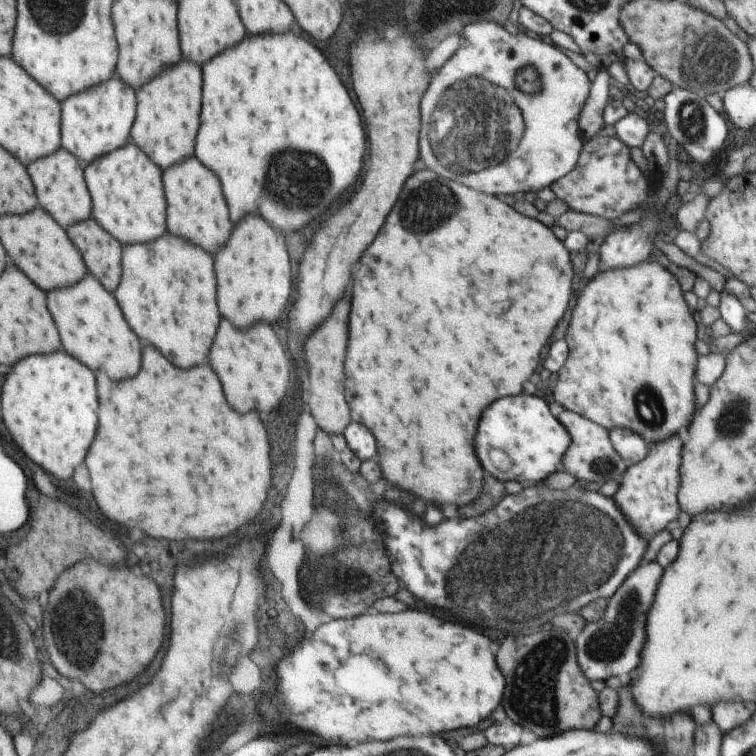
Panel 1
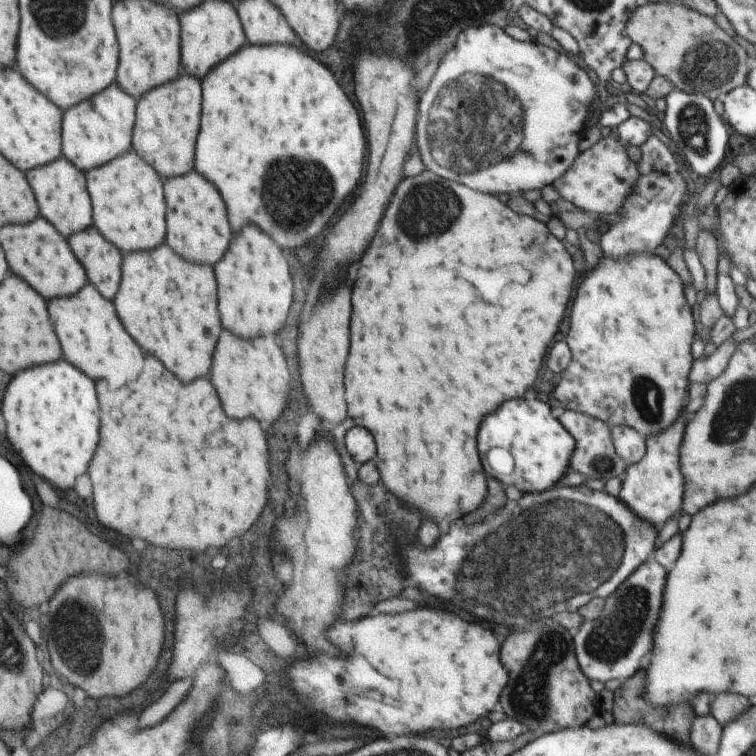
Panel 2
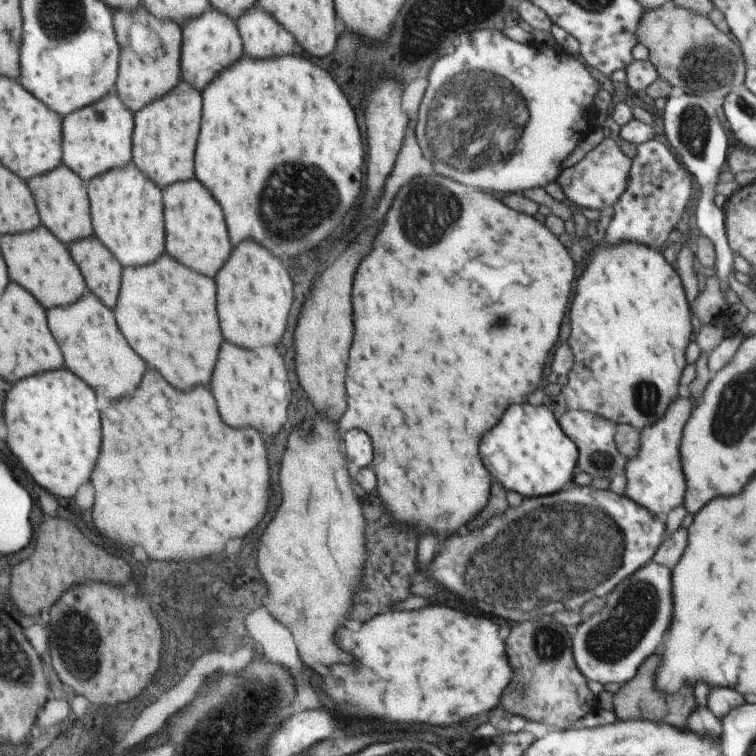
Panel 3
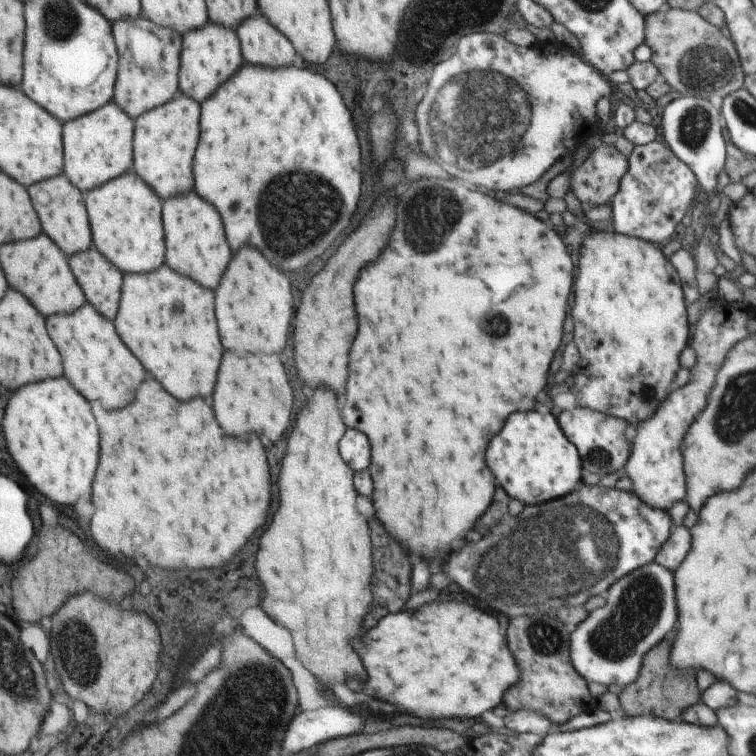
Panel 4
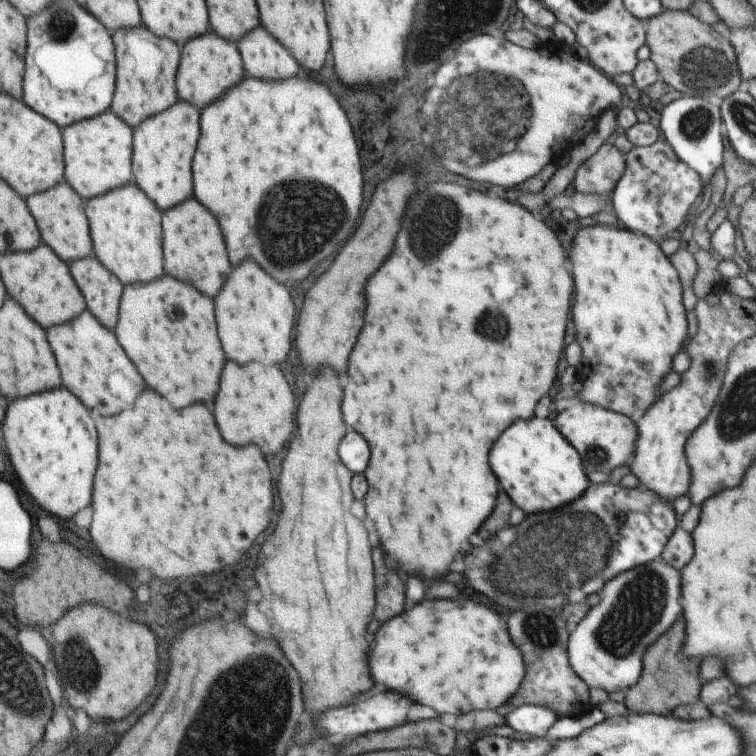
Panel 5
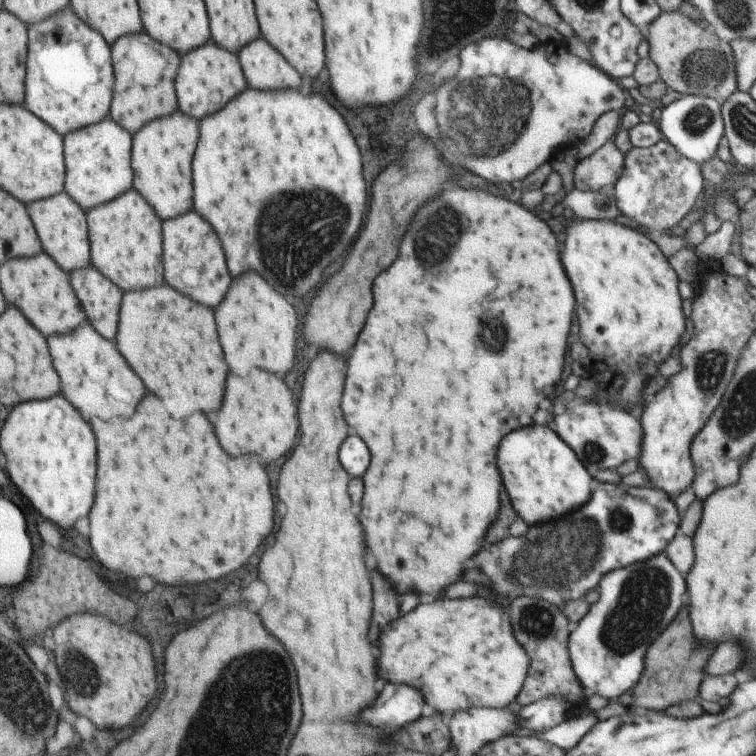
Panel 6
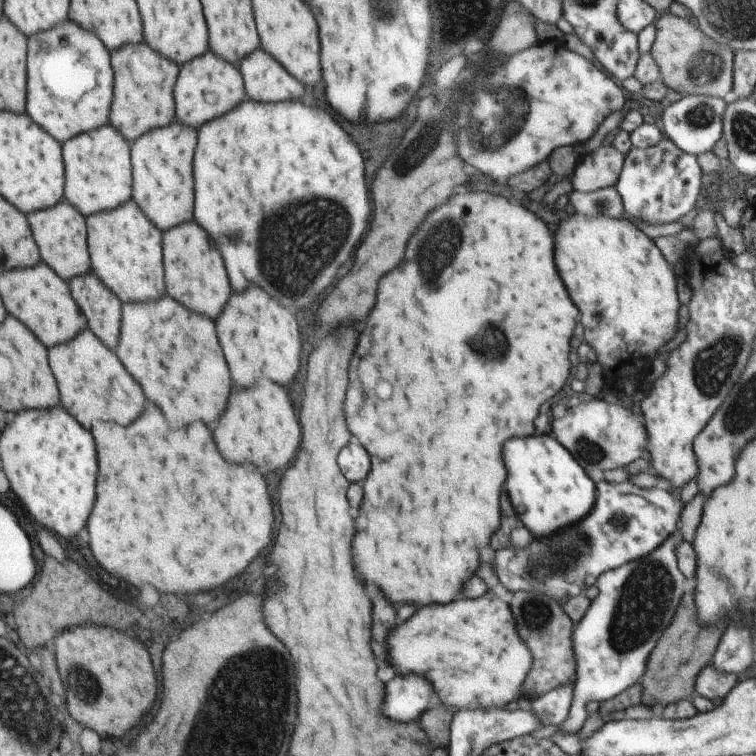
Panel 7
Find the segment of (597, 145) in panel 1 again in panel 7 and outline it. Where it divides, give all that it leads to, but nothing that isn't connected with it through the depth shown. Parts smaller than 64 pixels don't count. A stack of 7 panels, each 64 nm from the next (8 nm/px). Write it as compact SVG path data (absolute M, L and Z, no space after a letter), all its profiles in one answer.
M613 144L584 154L574 169L574 190L587 193L614 187L618 182L624 158Z

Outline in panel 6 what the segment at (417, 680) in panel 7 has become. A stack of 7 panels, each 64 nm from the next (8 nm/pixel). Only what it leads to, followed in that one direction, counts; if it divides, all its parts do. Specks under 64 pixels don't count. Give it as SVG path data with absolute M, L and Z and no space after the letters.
M386 684L380 696L372 702L372 706L364 708L358 714L358 722L368 724L378 730L386 728L402 728L404 724L416 720L422 712L424 700L418 690L410 686Z

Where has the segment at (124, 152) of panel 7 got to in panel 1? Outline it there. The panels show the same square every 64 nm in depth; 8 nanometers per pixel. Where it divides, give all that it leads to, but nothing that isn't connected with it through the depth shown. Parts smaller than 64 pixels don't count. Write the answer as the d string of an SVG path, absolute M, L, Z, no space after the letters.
M117 76L110 78L104 85L84 90L82 94L74 94L68 101L61 102L61 148L82 158L84 165L92 165L93 162L108 157L114 150L128 144L136 110L135 90Z

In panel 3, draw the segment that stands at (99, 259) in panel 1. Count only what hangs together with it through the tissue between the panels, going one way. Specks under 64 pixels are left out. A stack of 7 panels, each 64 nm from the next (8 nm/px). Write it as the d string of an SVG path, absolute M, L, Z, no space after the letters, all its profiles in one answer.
M93 236L74 242L70 250L74 250L78 266L86 270L86 282L90 282L89 291L102 298L106 306L114 308L124 275L124 267L118 259L102 246L101 239Z

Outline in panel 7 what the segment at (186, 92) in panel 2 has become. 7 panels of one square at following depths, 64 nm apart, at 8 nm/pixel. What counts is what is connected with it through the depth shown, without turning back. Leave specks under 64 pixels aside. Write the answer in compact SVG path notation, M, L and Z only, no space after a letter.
M174 120L168 126L152 130L132 144L134 190L131 199L138 203L142 212L162 232L182 226L184 222L193 219L192 158L194 158L196 142L197 130Z

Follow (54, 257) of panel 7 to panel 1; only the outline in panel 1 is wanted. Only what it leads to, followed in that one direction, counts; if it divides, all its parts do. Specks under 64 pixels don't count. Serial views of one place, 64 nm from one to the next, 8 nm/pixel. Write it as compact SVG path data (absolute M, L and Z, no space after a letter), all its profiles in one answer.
M61 148L52 156L34 161L28 167L30 178L34 178L34 186L38 186L37 202L58 220L62 226L81 225L93 218L93 200L84 182L84 168L76 160L77 155Z

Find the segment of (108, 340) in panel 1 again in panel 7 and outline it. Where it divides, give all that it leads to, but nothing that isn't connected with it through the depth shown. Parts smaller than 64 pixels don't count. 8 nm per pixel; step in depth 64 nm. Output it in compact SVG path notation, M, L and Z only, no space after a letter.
M82 330L72 342L48 348L50 369L54 372L66 410L74 414L88 430L94 420L116 420L130 424L144 408L144 392L140 384L126 372L118 356L91 330Z

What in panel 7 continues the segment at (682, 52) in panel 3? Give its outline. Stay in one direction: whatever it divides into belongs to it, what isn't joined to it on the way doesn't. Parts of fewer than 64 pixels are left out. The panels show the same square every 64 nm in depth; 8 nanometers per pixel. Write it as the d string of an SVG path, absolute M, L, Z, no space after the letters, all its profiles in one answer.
M670 13L657 18L652 29L656 40L651 54L658 64L660 78L668 89L674 89L681 95L717 95L718 98L730 100L735 57L732 48L702 34L692 20Z

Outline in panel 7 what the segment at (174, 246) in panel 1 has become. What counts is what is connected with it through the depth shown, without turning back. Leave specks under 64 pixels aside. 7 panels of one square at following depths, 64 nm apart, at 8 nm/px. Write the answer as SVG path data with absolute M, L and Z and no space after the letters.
M166 294L158 302L126 302L122 306L120 336L122 346L118 346L118 354L122 354L126 370L130 370L130 374L134 374L134 378L138 378L142 386L146 386L146 398L164 410L168 422L174 428L186 426L194 420L210 424L212 420L220 418L222 412L226 410L226 400L230 392L230 374L216 338L214 322L206 316L194 314L192 310L184 308L177 299L170 298L170 295Z

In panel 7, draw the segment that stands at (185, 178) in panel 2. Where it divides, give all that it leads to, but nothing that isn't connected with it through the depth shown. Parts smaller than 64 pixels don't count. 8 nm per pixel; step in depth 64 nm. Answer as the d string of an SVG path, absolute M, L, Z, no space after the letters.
M194 219L192 222L186 222L186 226L176 226L163 234L166 234L165 294L194 312L216 318L230 296L230 282L214 240Z

